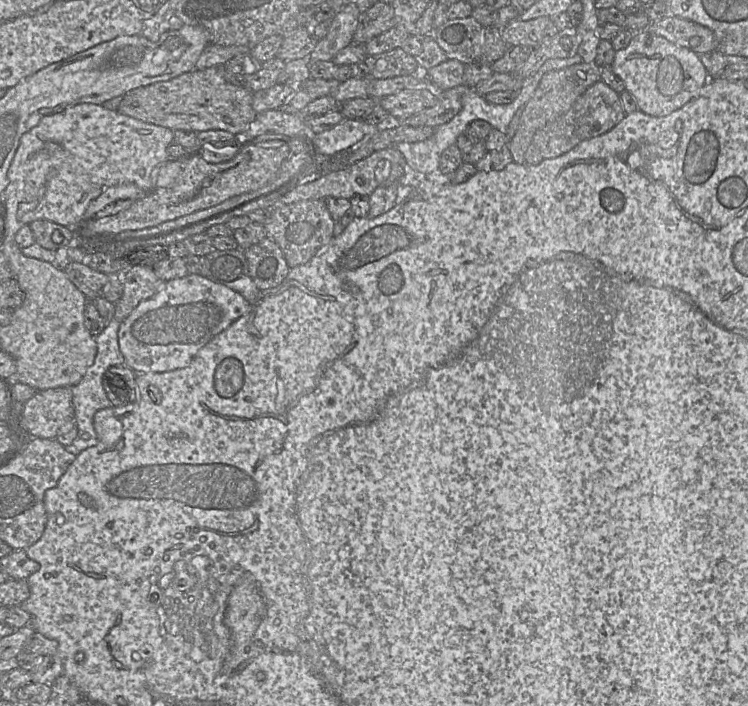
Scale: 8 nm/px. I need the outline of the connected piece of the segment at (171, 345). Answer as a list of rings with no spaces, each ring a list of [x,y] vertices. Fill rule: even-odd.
[[[188,274],[183,278],[176,278],[169,281],[163,281],[161,288],[151,298],[142,300],[132,313],[121,322],[118,331],[118,340],[120,351],[125,358],[125,365],[135,371],[137,374],[146,374],[148,372],[167,372],[187,367],[195,357],[195,355],[206,344],[213,340],[218,334],[227,329],[233,322],[246,314],[251,304],[238,292],[229,287],[213,282],[199,274]]]

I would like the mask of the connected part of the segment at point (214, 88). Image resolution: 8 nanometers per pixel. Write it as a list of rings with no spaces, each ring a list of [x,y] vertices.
[[[224,65],[205,69],[193,69],[168,81],[156,82],[131,90],[122,97],[118,112],[158,126],[175,130],[201,132],[207,130],[224,130],[236,136],[243,136],[257,116],[252,107],[253,92],[246,86],[234,85],[225,79]]]

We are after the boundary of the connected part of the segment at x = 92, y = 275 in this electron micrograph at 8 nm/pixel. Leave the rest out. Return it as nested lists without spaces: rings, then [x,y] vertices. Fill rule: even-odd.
[[[69,263],[63,270],[69,280],[85,295],[87,300],[103,296],[108,275],[93,270],[86,264]]]

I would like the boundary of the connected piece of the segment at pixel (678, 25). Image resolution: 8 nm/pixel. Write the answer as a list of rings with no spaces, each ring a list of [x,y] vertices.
[[[675,15],[652,21],[646,31],[698,55],[717,50],[717,40],[711,29]]]

